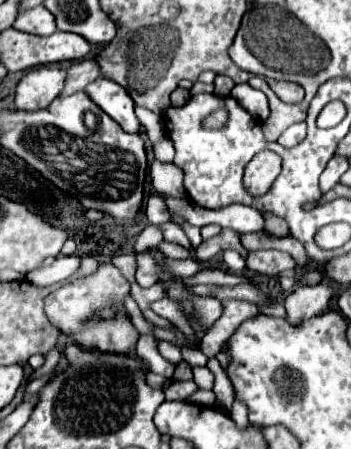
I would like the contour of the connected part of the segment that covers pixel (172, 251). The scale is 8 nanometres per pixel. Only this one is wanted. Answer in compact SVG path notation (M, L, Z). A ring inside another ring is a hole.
M167 241L159 243L159 249L161 249L167 257L171 257L171 259L189 259L189 257L193 257L193 251L183 249L181 245L175 245L175 243L167 243Z

